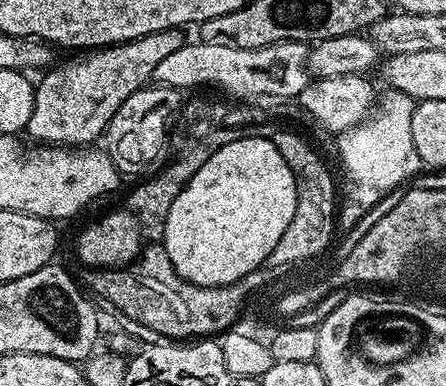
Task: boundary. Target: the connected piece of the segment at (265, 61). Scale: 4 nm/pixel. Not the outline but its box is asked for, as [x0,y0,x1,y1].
[153,41,309,101]

